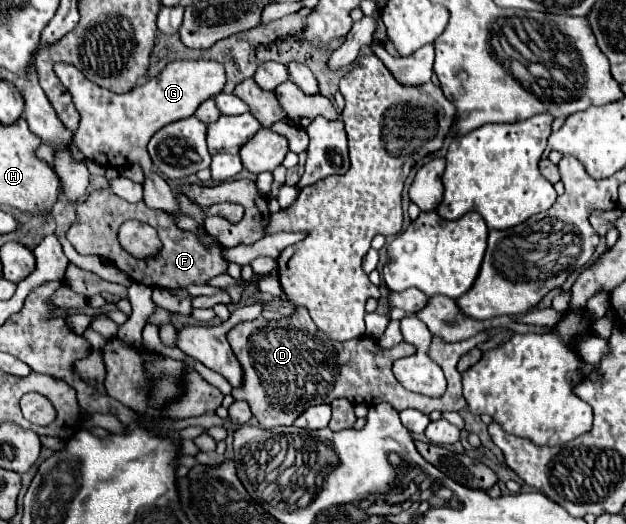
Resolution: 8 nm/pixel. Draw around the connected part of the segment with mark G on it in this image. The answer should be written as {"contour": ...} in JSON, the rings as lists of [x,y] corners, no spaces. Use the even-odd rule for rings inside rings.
{"contour":[[[199,59],[199,61],[171,61],[171,63],[165,65],[165,69],[157,77],[149,79],[143,85],[137,85],[133,91],[123,93],[123,95],[111,93],[109,89],[103,89],[95,83],[89,83],[83,77],[83,73],[79,69],[75,69],[73,65],[57,63],[57,65],[53,65],[53,71],[55,71],[57,79],[61,81],[61,85],[71,93],[73,105],[77,107],[77,111],[81,115],[79,129],[73,137],[79,151],[87,159],[91,159],[91,161],[95,161],[103,167],[123,169],[123,167],[129,167],[129,165],[141,165],[143,171],[145,171],[145,177],[147,177],[145,183],[143,183],[145,203],[151,209],[159,209],[159,211],[169,213],[173,217],[173,223],[179,229],[195,233],[205,247],[219,245],[217,239],[205,231],[203,223],[199,223],[193,217],[181,213],[177,195],[171,191],[171,187],[159,175],[155,175],[151,171],[151,159],[149,159],[149,153],[147,153],[147,143],[149,143],[151,135],[157,133],[161,127],[165,127],[173,121],[191,117],[205,99],[215,97],[217,93],[223,91],[223,87],[225,87],[225,69],[223,69],[223,65],[217,63],[217,61],[205,61],[205,59]]]}

